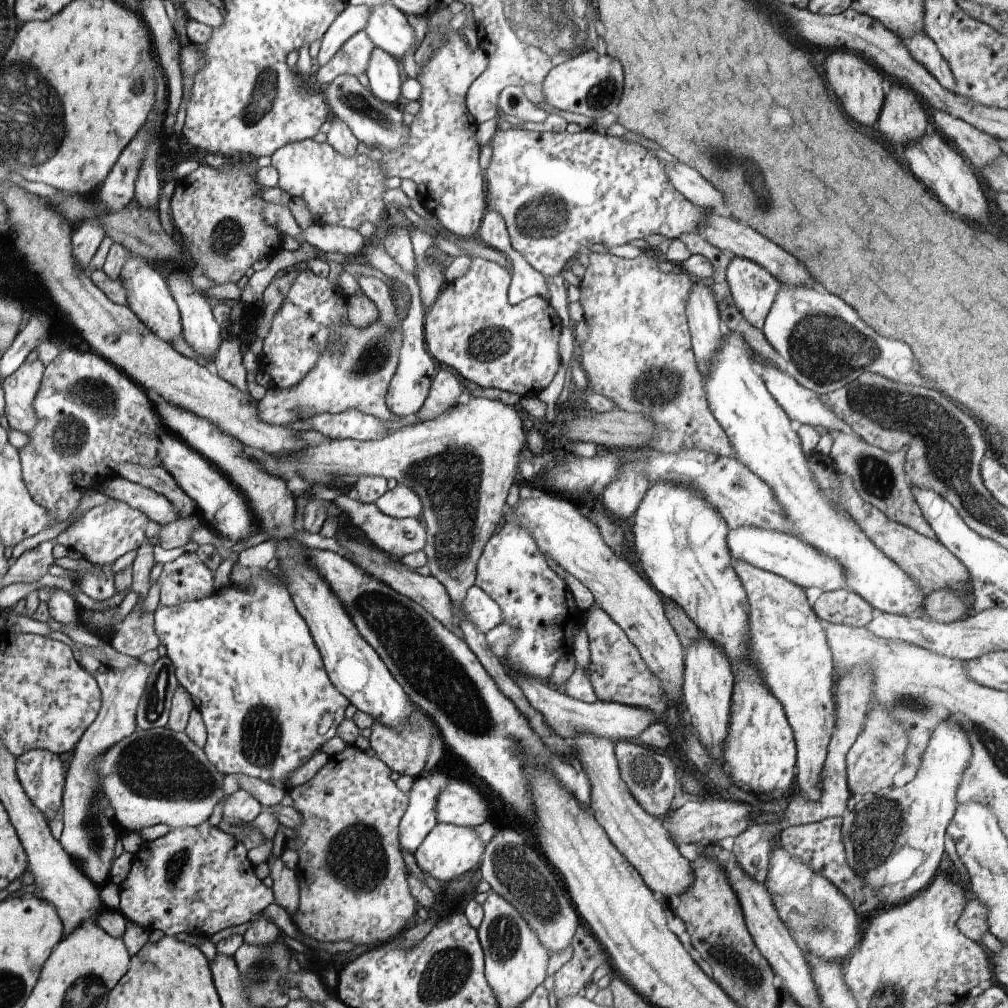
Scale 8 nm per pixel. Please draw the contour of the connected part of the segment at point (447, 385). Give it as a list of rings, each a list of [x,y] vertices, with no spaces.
[[[440,370],[435,374],[428,396],[416,414],[418,420],[429,421],[449,411],[459,403],[458,398],[463,392],[466,392],[464,384],[460,383],[452,372]]]

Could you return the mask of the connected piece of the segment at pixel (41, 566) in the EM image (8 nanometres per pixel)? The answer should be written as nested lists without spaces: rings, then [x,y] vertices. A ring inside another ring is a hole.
[[[48,540],[38,544],[35,548],[24,551],[7,573],[5,586],[22,583],[22,580],[26,580],[26,576],[30,582],[38,582],[54,564],[52,548],[55,544],[56,540]]]

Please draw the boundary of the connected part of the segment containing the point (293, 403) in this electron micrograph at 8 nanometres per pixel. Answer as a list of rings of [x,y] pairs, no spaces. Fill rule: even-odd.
[[[395,308],[398,316],[398,325],[387,327],[379,318],[365,327],[355,327],[348,315],[343,318],[343,325],[339,328],[341,335],[333,344],[331,349],[326,349],[320,356],[317,366],[293,387],[269,389],[264,398],[257,402],[259,417],[265,422],[273,425],[289,425],[293,422],[307,421],[313,416],[322,413],[341,413],[349,409],[356,409],[382,419],[383,421],[395,421],[398,417],[393,413],[388,405],[389,384],[393,376],[398,371],[401,348],[403,347],[403,328],[400,326],[403,316],[398,314],[398,308]]]

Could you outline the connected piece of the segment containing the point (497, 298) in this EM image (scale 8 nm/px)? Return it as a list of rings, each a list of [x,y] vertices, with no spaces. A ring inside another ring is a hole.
[[[475,257],[472,259],[472,264],[466,273],[456,278],[448,284],[446,289],[442,291],[442,294],[437,297],[435,303],[426,311],[426,342],[428,346],[428,352],[444,366],[456,370],[465,382],[474,382],[482,388],[500,388],[500,390],[508,390],[508,392],[514,392],[520,394],[521,397],[529,395],[538,395],[542,392],[556,374],[558,366],[561,364],[560,353],[558,351],[558,341],[562,326],[560,325],[560,318],[554,308],[550,305],[542,296],[532,296],[526,298],[518,304],[510,304],[508,298],[508,290],[512,281],[512,273],[509,269],[498,262],[493,262],[484,258]]]

